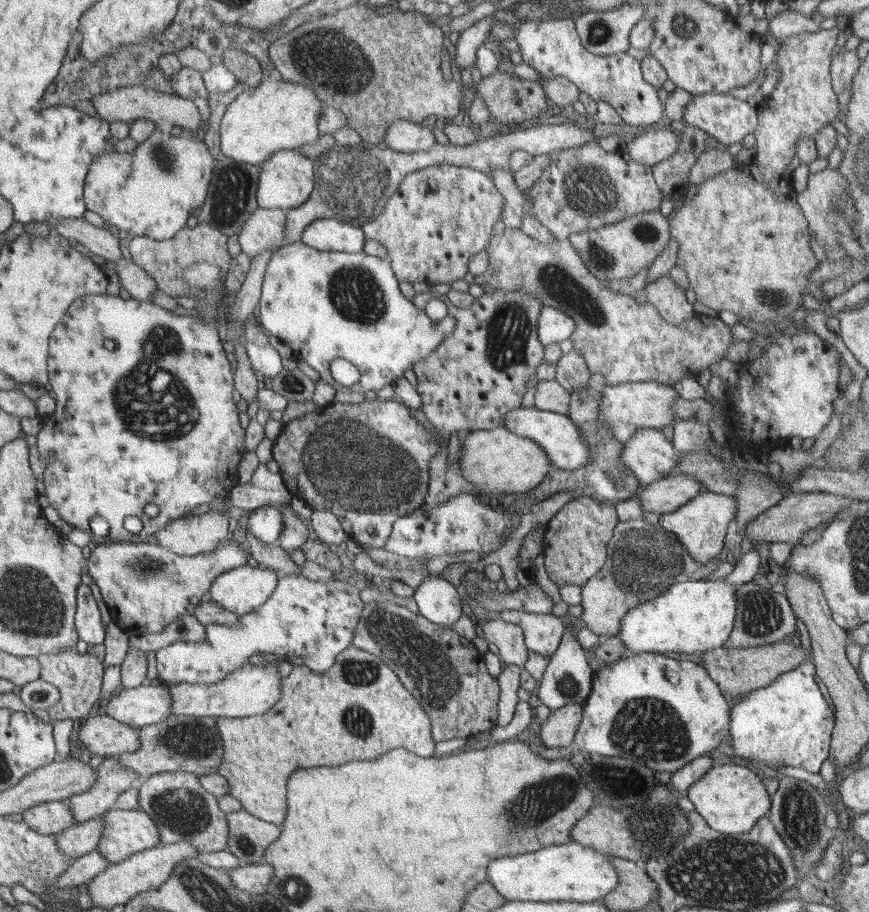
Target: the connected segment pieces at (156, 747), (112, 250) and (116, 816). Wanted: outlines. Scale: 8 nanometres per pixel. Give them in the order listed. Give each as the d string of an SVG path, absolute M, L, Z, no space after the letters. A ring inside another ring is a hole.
M171 715L166 720L158 722L156 724L140 727L138 729L139 737L141 738L141 748L136 752L124 753L118 755L119 763L127 769L132 769L142 780L158 773L171 773L176 771L188 771L196 773L197 775L210 775L219 772L219 766L223 762L223 756L206 756L206 758L192 758L192 756L184 756L184 754L178 754L176 750L168 748L164 736L166 732L184 722L186 715Z
M85 217L62 218L51 221L53 232L64 238L83 244L88 250L98 256L116 262L122 256L120 239L114 236L114 231L108 227L95 227L86 221Z
M112 808L101 817L104 831L97 849L109 863L126 861L134 854L161 845L155 819L140 808Z

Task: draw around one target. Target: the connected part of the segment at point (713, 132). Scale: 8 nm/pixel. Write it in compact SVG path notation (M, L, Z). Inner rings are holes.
M706 92L693 95L693 100L685 108L683 119L688 124L698 126L708 133L708 136L728 147L736 143L742 144L745 136L755 132L758 124L758 113L757 107L750 106L748 101L732 97L728 92Z

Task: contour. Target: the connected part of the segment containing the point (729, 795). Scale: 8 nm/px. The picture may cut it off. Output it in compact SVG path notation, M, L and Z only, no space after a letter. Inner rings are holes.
M721 765L711 768L705 776L688 789L688 798L695 810L712 830L722 830L722 834L745 834L758 819L769 815L770 796L759 775L748 767Z

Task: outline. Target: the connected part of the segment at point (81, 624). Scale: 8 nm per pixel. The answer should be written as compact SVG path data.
M82 583L77 588L76 628L80 638L88 645L102 644L106 631L102 626L100 610L87 584Z

